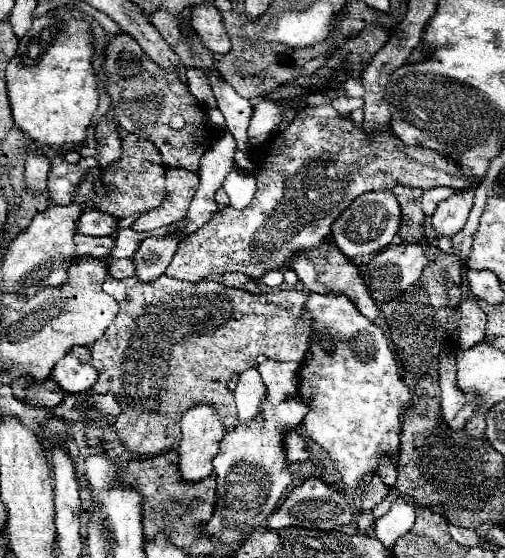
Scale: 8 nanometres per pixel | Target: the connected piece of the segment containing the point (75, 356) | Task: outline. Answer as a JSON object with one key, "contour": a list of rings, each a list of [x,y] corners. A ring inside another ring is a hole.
{"contour":[[[74,347],[56,367],[52,369],[52,379],[66,393],[80,393],[92,389],[98,379],[98,371],[90,363],[90,349]]]}

